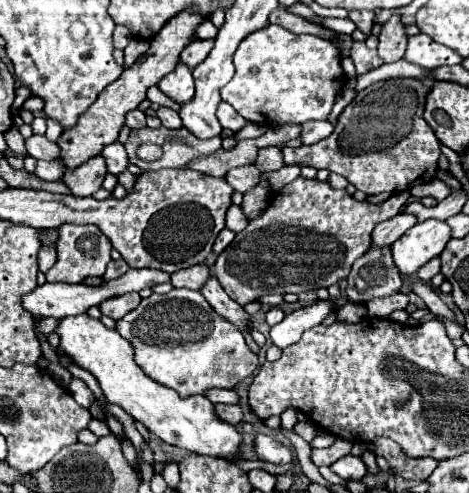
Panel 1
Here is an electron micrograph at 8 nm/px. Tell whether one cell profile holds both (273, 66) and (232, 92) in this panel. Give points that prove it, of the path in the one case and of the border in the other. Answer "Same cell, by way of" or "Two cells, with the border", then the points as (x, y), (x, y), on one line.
Same cell, by way of (259, 87)

